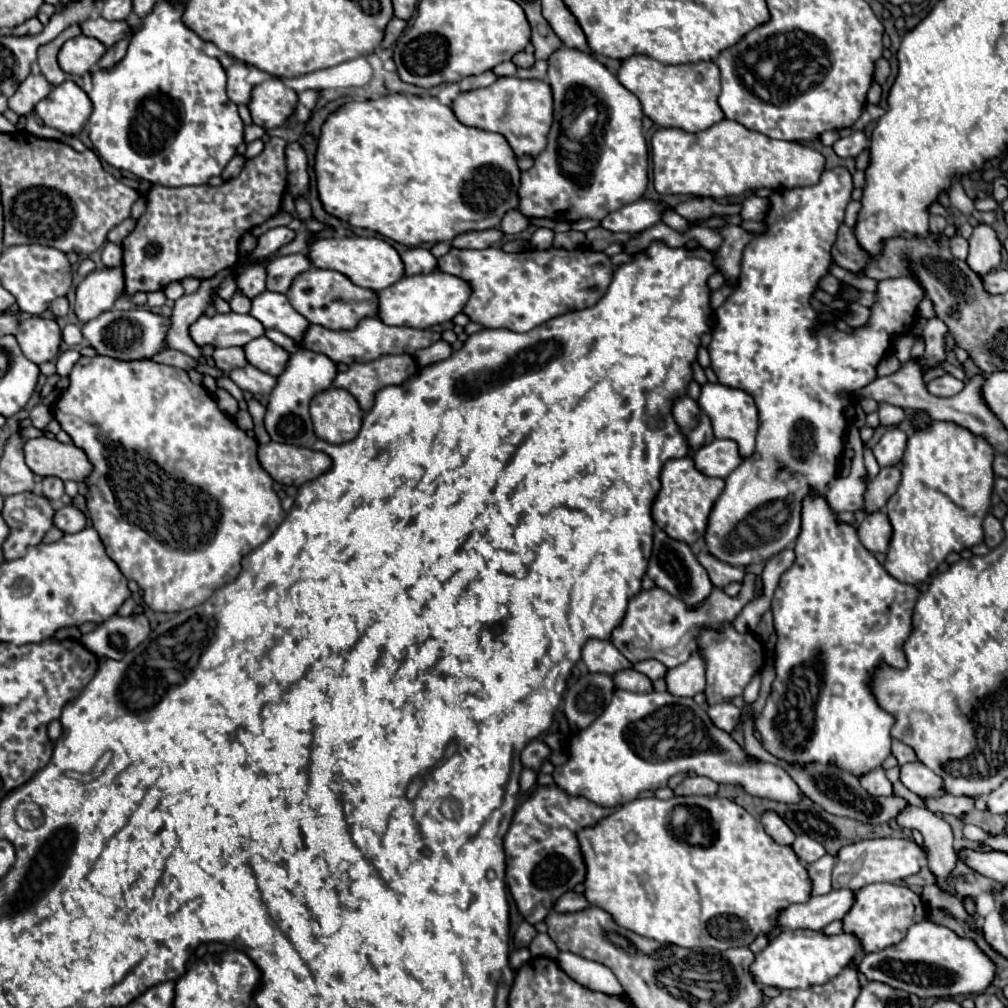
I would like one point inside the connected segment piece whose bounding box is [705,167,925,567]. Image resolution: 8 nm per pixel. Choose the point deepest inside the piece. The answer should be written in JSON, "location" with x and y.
{"location":[763,342]}

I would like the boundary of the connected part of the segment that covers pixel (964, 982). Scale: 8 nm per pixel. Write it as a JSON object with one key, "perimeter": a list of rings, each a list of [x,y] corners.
{"perimeter":[[[921,921],[911,925],[903,941],[897,945],[885,947],[877,953],[867,953],[857,965],[857,971],[869,981],[885,983],[921,999],[953,999],[961,995],[983,993],[993,981],[995,965],[977,949],[971,939],[961,939],[943,925]]]}

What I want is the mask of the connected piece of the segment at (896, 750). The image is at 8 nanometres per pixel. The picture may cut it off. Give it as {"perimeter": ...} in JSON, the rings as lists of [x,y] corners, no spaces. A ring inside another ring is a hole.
{"perimeter":[[[893,739],[893,755],[897,757],[899,765],[905,765],[905,763],[909,763],[909,761],[915,761],[915,759],[917,759],[915,751],[913,751],[909,745],[901,743],[899,739]]]}

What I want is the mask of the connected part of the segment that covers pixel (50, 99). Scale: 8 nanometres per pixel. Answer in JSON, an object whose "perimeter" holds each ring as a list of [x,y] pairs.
{"perimeter":[[[63,81],[61,85],[53,85],[51,93],[35,105],[35,115],[41,117],[47,127],[79,135],[91,115],[91,101],[73,81]]]}

